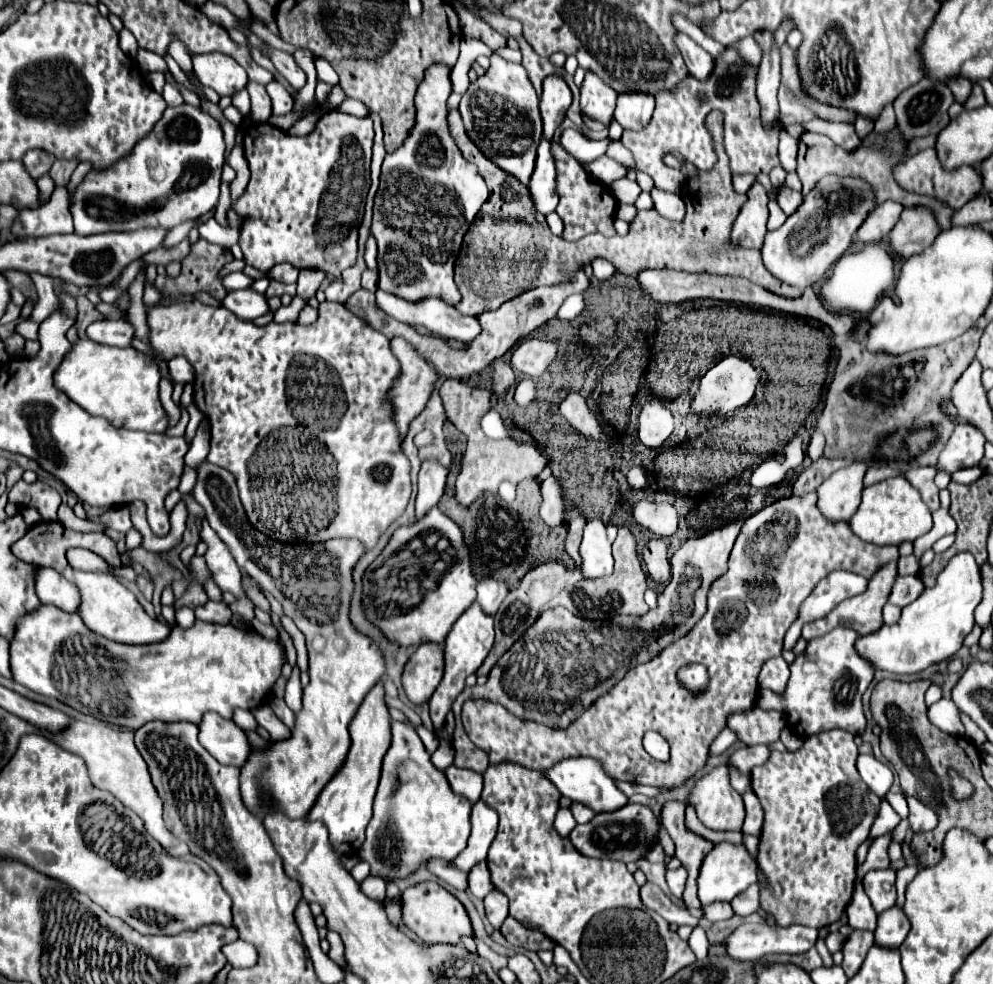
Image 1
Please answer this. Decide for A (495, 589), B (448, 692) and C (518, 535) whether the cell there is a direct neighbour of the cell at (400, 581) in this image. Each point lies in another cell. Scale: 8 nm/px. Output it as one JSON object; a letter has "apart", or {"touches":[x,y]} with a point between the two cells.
{"A":{"touches":[476,591]},"B":{"touches":[456,620]},"C":{"touches":[463,540]}}

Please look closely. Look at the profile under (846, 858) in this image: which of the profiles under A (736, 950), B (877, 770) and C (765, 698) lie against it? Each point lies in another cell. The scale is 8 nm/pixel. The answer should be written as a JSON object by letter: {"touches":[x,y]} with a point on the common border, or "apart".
{"A":{"touches":[798,924]},"B":{"touches":[862,779]},"C":{"touches":[830,729]}}

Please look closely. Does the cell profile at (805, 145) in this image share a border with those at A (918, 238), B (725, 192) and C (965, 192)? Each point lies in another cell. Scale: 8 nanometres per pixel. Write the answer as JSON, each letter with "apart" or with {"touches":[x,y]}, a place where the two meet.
{"A":{"touches":[929,209]},"B":"apart","C":{"touches":[900,185]}}

